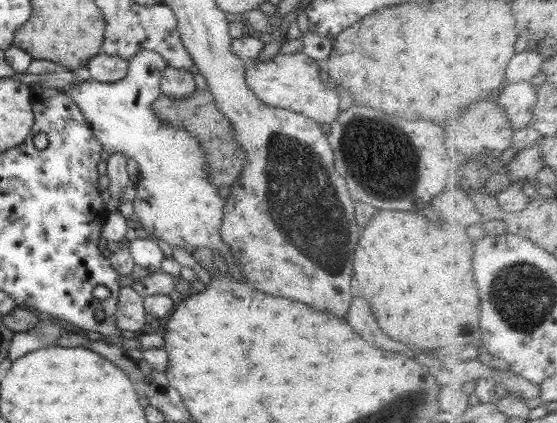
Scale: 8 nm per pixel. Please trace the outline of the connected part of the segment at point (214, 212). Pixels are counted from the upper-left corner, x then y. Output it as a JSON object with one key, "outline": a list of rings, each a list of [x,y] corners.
{"outline":[[[141,50],[135,53],[134,56],[130,57],[128,63],[128,72],[125,74],[123,79],[119,79],[119,81],[111,82],[111,83],[99,83],[97,81],[81,81],[74,86],[71,86],[66,92],[68,98],[71,100],[71,103],[75,105],[75,107],[79,108],[81,115],[83,115],[83,119],[87,122],[89,129],[91,129],[95,140],[99,142],[99,146],[101,146],[101,150],[105,151],[107,155],[113,155],[114,153],[122,153],[123,157],[126,159],[133,159],[135,163],[137,163],[137,171],[141,173],[141,177],[138,177],[136,184],[136,196],[132,201],[133,205],[133,217],[136,217],[136,221],[139,222],[139,231],[142,233],[149,233],[149,235],[153,235],[157,239],[161,239],[161,241],[165,241],[167,245],[171,247],[181,247],[183,251],[189,251],[192,253],[198,247],[204,247],[205,249],[210,249],[212,251],[216,251],[221,253],[224,256],[227,263],[233,264],[235,269],[238,269],[238,265],[234,263],[234,257],[232,257],[231,252],[229,251],[229,246],[226,243],[221,241],[221,237],[218,232],[219,224],[221,223],[221,218],[223,215],[222,209],[224,206],[223,200],[223,191],[219,190],[214,185],[210,184],[210,181],[206,178],[206,165],[204,162],[203,152],[200,148],[199,144],[197,144],[197,140],[195,138],[189,136],[189,131],[185,131],[184,129],[178,129],[174,126],[168,125],[168,123],[163,123],[159,121],[154,113],[151,111],[151,104],[155,99],[161,95],[160,93],[160,82],[161,73],[165,70],[166,64],[162,61],[162,57],[155,52],[149,50]]]}

